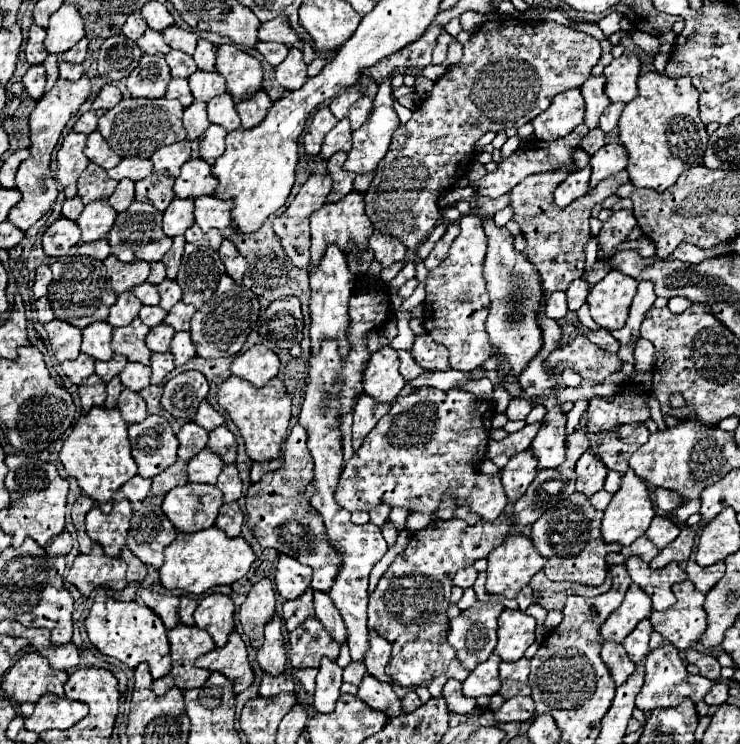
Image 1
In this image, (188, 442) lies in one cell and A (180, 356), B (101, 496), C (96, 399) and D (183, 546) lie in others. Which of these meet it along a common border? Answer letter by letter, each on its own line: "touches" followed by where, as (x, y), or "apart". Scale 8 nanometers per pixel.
A: apart
B: apart
C: apart
D: apart

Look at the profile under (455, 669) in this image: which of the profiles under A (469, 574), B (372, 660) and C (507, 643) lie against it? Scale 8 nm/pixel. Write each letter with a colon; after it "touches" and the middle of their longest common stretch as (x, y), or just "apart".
A: touches (460, 569)
B: touches (386, 640)
C: apart

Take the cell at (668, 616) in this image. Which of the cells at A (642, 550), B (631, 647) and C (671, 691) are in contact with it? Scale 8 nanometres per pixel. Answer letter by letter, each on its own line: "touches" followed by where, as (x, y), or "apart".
A: apart
B: touches (650, 624)
C: touches (675, 647)

